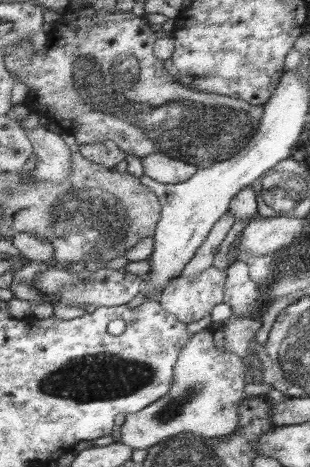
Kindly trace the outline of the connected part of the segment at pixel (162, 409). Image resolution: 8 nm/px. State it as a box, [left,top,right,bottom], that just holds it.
[120,329,248,449]

